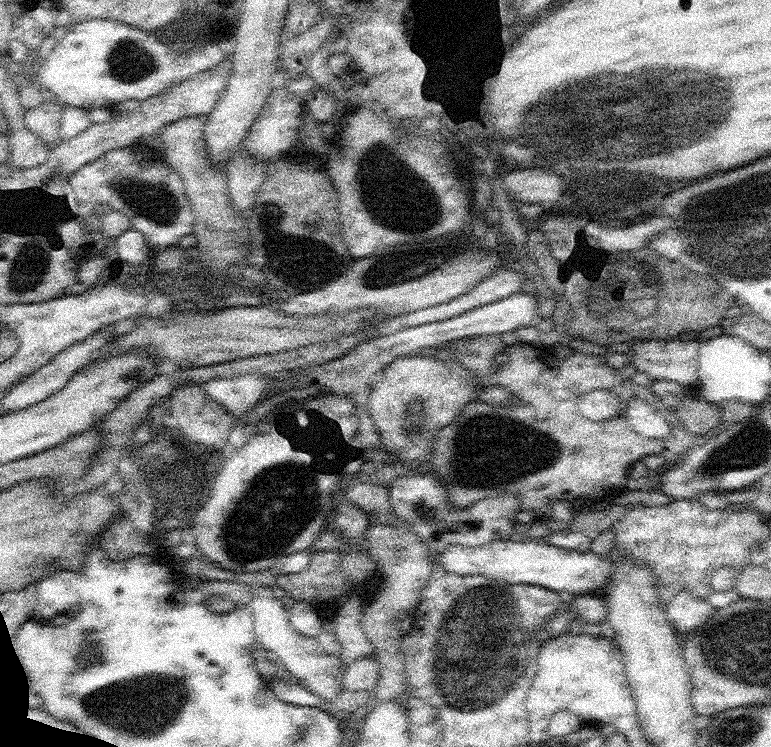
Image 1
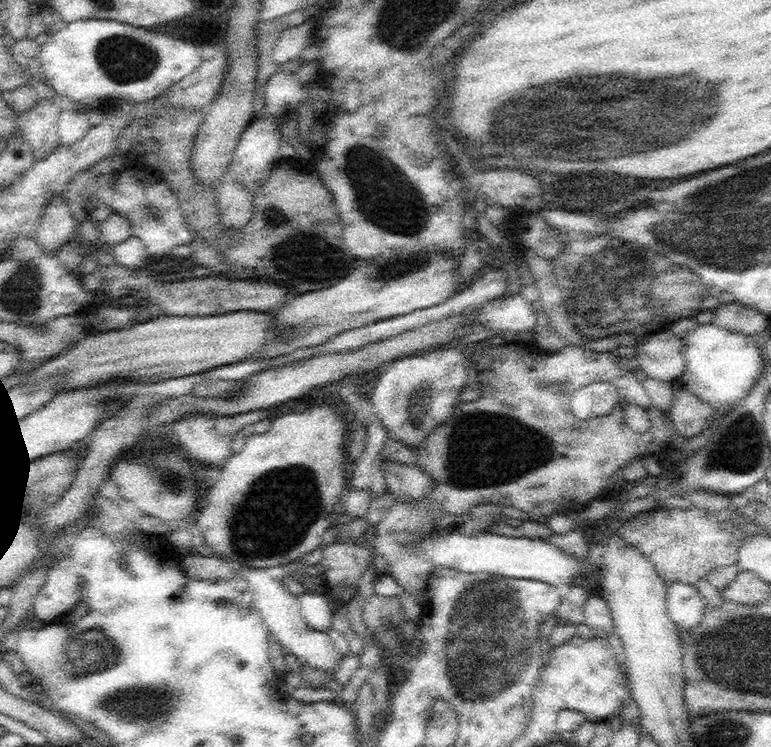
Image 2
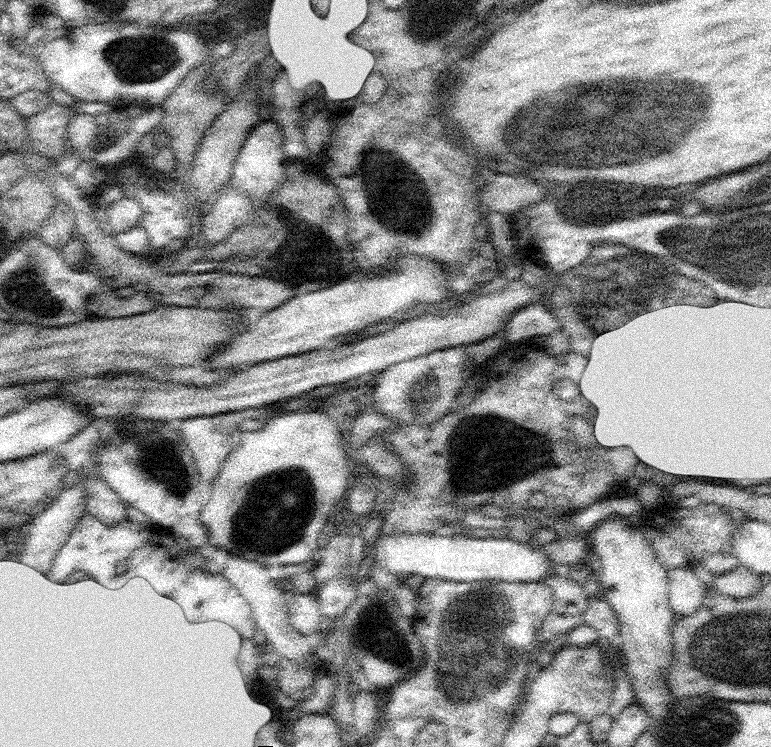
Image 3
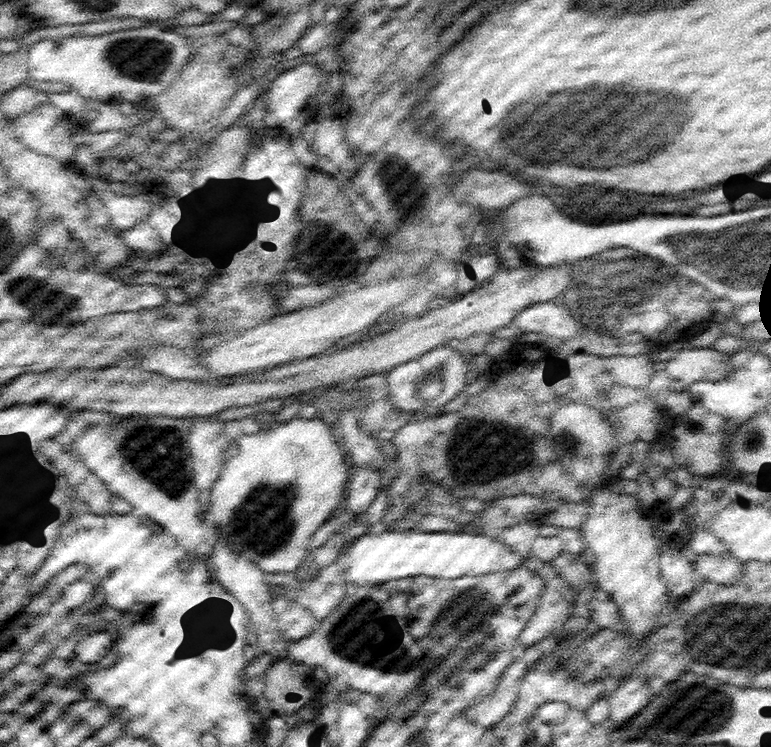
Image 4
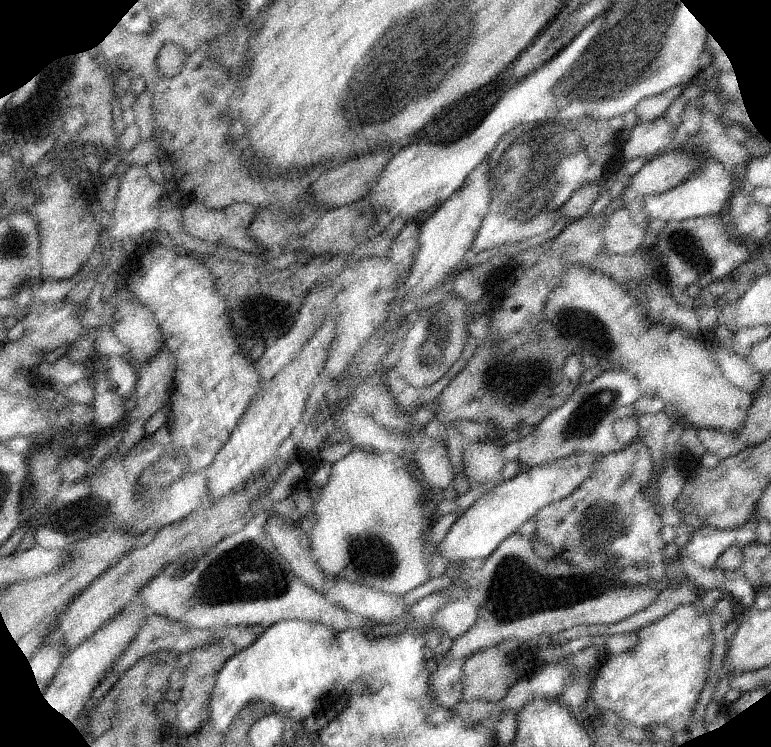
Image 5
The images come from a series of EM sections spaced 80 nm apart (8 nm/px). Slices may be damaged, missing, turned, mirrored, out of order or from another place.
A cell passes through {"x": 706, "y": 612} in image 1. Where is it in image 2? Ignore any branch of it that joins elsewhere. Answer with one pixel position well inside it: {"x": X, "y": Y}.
{"x": 686, "y": 604}

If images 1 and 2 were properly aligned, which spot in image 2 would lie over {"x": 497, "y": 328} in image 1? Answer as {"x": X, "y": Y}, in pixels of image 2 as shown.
{"x": 492, "y": 328}

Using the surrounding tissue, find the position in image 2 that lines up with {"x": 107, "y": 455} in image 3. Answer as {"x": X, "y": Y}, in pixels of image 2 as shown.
{"x": 105, "y": 460}

